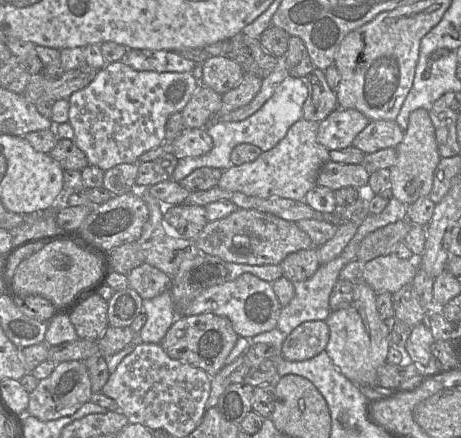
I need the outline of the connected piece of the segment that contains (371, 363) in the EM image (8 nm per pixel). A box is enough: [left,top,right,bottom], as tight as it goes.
[325,279,391,386]

